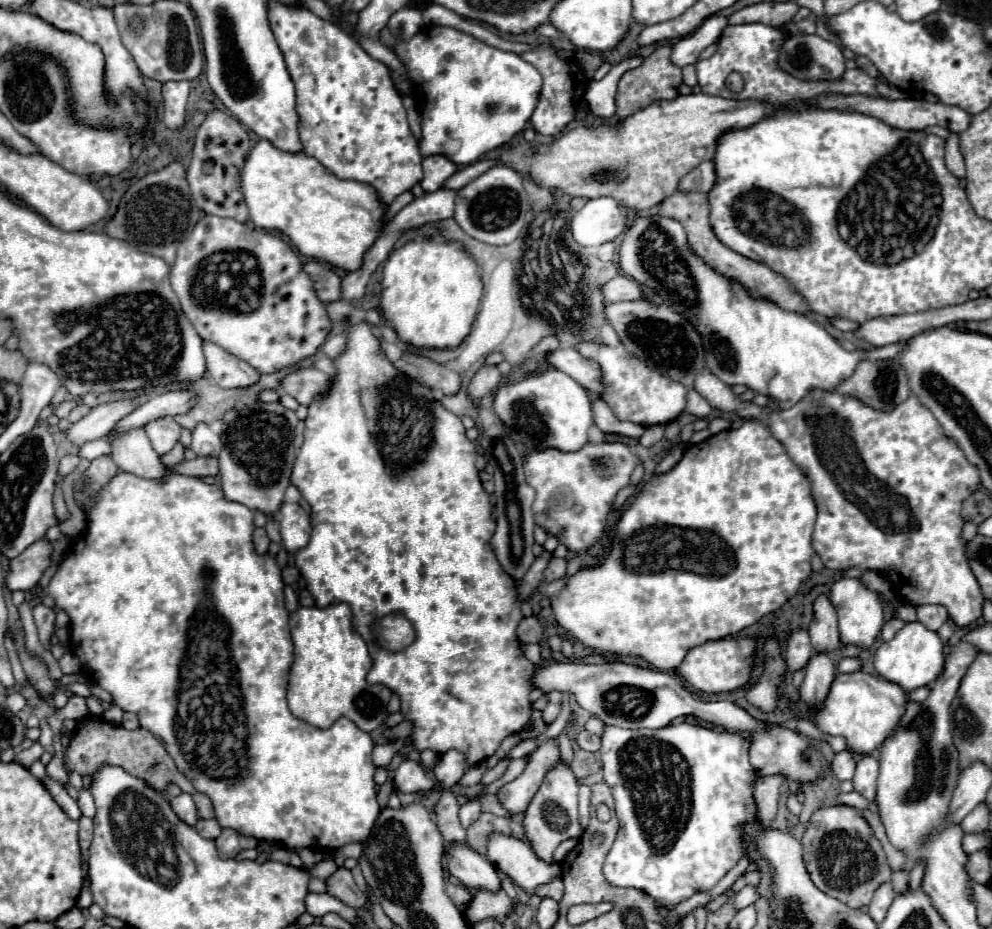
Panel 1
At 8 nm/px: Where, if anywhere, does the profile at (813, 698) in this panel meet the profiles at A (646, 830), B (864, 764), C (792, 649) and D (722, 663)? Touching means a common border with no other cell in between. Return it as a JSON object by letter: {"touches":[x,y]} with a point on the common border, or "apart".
{"A":"apart","B":"apart","C":{"touches":[808,660]},"D":"apart"}

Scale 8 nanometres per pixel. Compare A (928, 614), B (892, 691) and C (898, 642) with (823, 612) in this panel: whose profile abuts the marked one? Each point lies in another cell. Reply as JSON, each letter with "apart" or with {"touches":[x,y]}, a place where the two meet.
{"A":"apart","B":"apart","C":"apart"}

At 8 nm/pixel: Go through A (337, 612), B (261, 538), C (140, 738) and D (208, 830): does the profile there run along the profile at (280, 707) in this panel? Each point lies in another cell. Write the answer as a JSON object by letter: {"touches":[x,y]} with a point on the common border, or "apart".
{"A":{"touches":[286,693]},"B":{"touches":[253,544]},"C":{"touches":[170,756]},"D":{"touches":[218,822]}}

